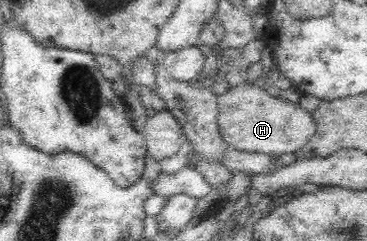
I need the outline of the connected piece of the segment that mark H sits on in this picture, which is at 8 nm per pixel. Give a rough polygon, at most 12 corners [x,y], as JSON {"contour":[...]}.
{"contour":[[240,83],[217,99],[240,151],[288,160],[316,133],[305,108]]}

